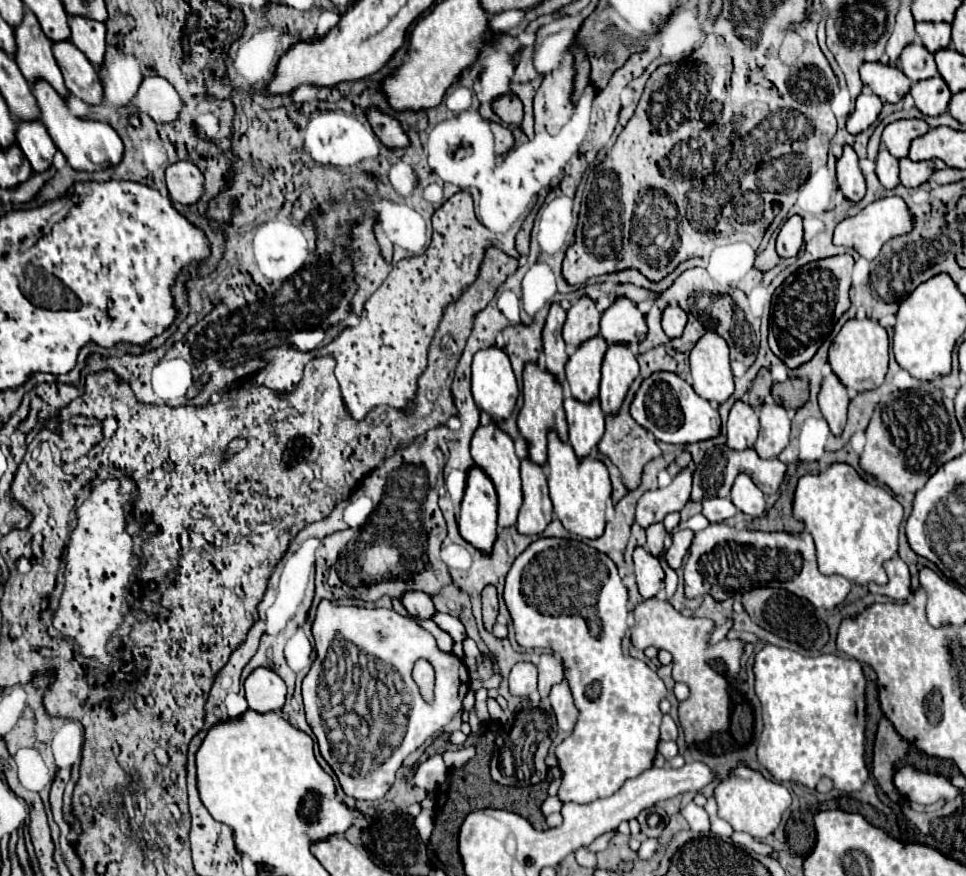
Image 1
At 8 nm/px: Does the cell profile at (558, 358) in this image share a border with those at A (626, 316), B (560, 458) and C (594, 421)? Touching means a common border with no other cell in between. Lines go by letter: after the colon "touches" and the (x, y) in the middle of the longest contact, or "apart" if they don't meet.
A: apart
B: apart
C: apart

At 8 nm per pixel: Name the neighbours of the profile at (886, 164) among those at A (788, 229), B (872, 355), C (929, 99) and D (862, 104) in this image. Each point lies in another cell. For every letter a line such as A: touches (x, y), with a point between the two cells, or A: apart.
A: apart
B: apart
C: apart
D: apart

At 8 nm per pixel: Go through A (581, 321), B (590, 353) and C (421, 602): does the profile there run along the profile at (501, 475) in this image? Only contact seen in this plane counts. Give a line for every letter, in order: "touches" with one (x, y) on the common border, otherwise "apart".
A: apart
B: apart
C: apart

